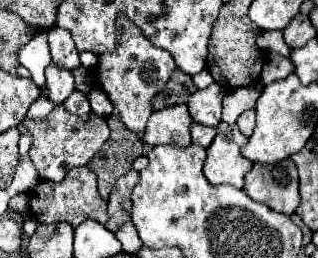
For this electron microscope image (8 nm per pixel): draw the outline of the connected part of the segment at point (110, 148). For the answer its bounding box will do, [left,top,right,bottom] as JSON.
[89,115,143,199]

